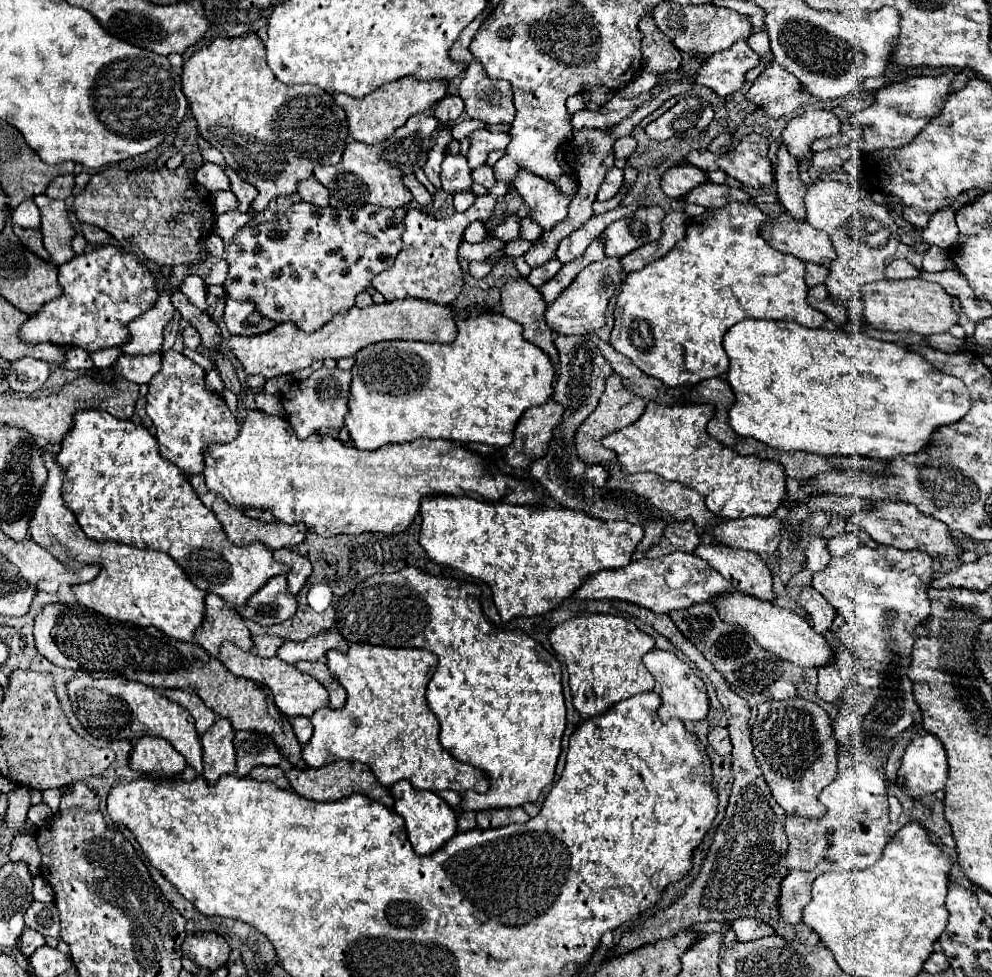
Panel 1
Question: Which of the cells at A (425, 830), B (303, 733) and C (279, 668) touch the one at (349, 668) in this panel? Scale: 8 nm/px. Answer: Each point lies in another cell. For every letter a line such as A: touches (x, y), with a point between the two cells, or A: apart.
A: touches (412, 786)
B: touches (312, 733)
C: touches (318, 709)

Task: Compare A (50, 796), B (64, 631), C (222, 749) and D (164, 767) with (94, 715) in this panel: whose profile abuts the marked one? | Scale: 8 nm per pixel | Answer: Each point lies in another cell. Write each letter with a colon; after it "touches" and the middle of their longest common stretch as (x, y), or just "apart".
A: apart
B: touches (120, 677)
C: touches (201, 755)
D: touches (168, 743)

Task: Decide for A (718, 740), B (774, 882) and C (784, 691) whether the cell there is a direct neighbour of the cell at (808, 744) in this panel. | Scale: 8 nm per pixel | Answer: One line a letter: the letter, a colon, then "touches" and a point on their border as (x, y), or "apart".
A: apart
B: touches (764, 775)
C: touches (784, 699)

